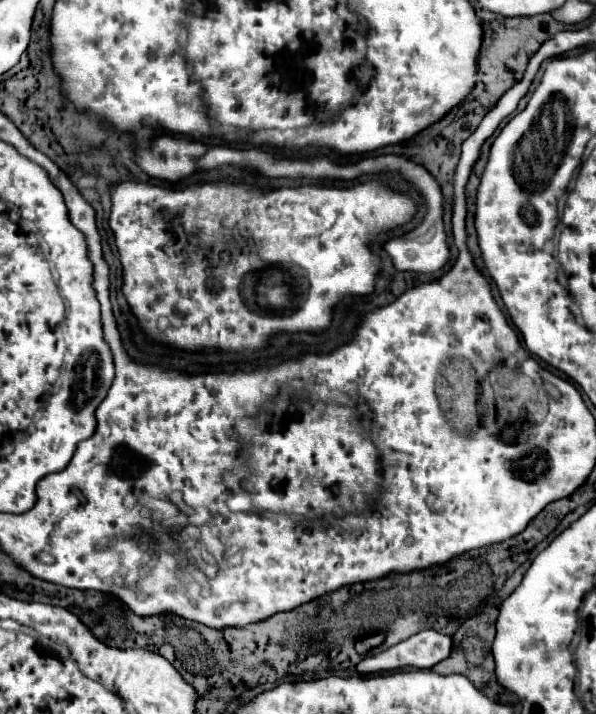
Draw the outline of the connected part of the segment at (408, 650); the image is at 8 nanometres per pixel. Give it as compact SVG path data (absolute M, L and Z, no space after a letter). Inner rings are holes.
M422 630L408 640L386 648L382 654L364 658L358 664L358 672L382 672L396 670L404 666L412 668L432 668L440 660L448 658L452 652L452 638L436 630Z

